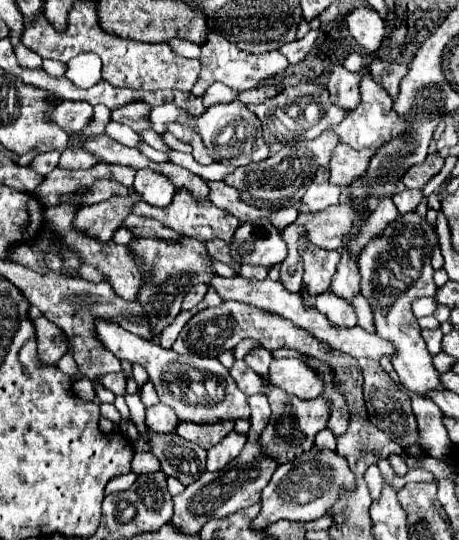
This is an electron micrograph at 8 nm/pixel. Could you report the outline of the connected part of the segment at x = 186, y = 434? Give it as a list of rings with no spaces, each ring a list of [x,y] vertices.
[[[219,421],[219,423],[207,423],[207,425],[179,423],[179,427],[177,427],[177,433],[183,439],[193,441],[203,449],[209,449],[209,447],[217,445],[231,431],[233,431],[233,421]]]

